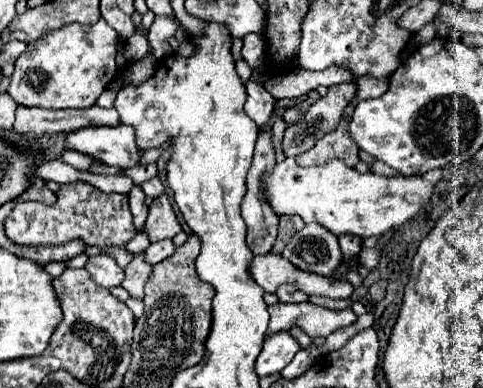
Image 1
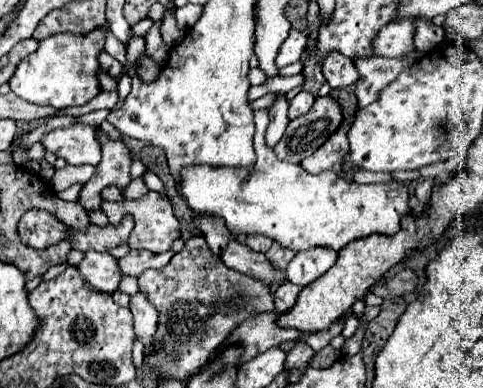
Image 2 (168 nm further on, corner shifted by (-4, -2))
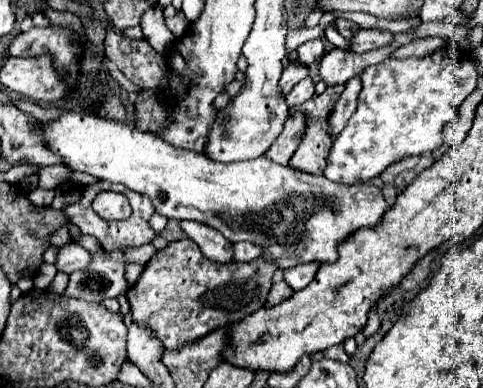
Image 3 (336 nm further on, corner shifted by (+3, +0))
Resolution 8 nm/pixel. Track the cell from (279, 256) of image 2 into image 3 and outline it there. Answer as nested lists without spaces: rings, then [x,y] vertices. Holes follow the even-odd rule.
[[[192,239],[172,241],[156,251],[156,257],[148,261],[142,277],[126,291],[132,321],[146,325],[166,349],[180,349],[186,341],[228,327],[264,307],[276,269],[276,263],[268,263],[262,257],[248,263],[222,265],[208,261]]]

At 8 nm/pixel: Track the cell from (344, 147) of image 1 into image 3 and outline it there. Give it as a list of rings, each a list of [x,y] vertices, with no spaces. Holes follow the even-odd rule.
[[[328,87],[322,95],[314,95],[304,105],[290,109],[290,113],[308,113],[308,129],[304,131],[304,137],[290,159],[290,167],[312,175],[322,175],[328,151],[332,147],[332,137],[328,135],[328,115],[340,93],[342,87]]]

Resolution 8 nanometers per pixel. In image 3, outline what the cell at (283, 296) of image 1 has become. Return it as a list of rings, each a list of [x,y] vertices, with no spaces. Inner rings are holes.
[[[280,281],[280,283],[274,283],[272,285],[272,289],[270,289],[270,295],[268,295],[268,303],[270,305],[278,305],[278,303],[282,303],[284,299],[288,299],[288,297],[292,297],[292,287],[286,283],[286,281]]]

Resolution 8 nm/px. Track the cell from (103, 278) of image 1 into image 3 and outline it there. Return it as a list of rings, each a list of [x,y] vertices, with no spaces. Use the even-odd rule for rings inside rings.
[[[66,243],[64,247],[58,249],[54,267],[62,273],[74,273],[84,269],[88,263],[90,263],[90,253],[84,247],[80,247],[78,243]]]

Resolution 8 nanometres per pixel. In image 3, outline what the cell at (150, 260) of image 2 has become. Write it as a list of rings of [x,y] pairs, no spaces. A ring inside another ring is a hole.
[[[140,245],[138,249],[132,247],[132,249],[126,249],[126,251],[98,251],[98,253],[92,253],[92,261],[88,263],[88,267],[84,271],[76,271],[68,277],[68,287],[64,291],[64,297],[74,297],[74,299],[84,299],[84,301],[96,301],[100,303],[102,299],[106,297],[118,297],[122,293],[128,291],[126,287],[126,279],[124,279],[124,263],[126,261],[136,261],[136,263],[142,263],[146,265],[152,255],[156,253],[156,249],[152,245]]]

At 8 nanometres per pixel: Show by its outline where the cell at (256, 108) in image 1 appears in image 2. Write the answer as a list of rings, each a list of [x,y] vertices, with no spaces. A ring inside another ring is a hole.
[[[267,109],[255,111],[255,125],[257,161],[245,183],[243,179],[249,173],[247,169],[209,165],[183,169],[181,187],[191,211],[223,217],[229,231],[235,235],[263,233],[293,251],[303,251],[317,245],[339,251],[355,239],[373,233],[393,235],[399,231],[399,221],[411,211],[409,189],[403,183],[389,181],[361,185],[331,171],[311,175],[301,165],[277,159],[277,155],[265,145],[265,129],[269,125]]]

